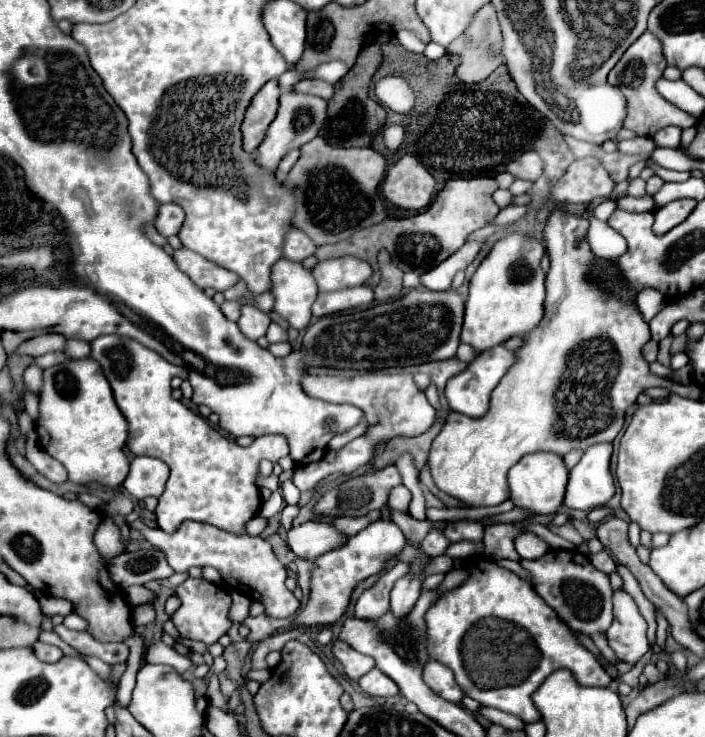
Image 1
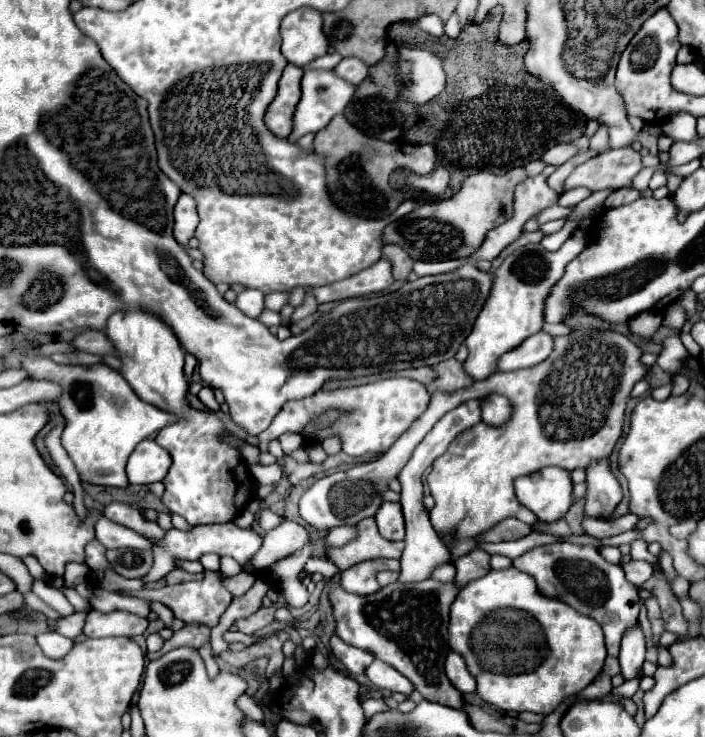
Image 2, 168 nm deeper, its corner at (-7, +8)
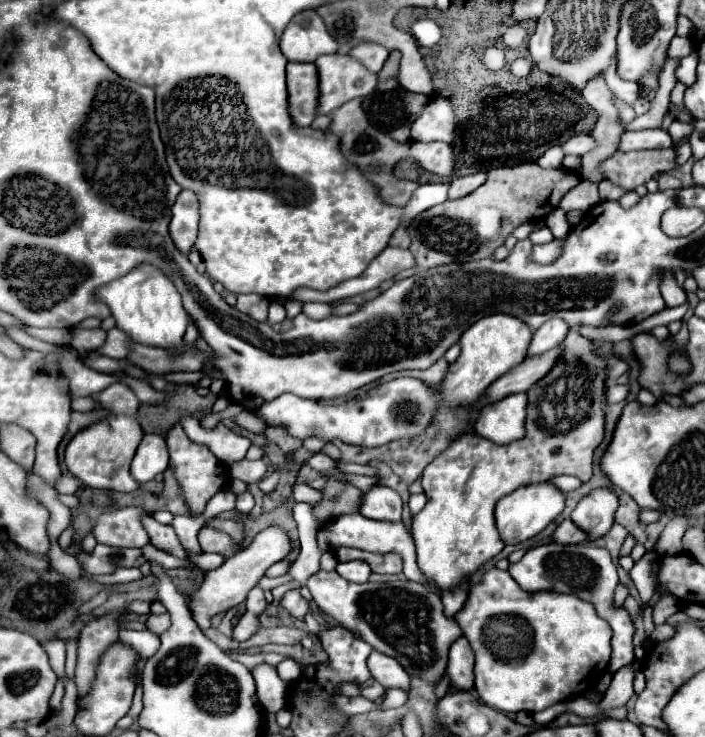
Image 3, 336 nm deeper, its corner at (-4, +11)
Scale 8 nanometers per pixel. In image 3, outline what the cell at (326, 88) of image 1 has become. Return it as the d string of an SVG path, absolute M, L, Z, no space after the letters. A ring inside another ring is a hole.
M358 43L350 51L350 55L356 57L360 63L364 63L366 69L378 73L382 69L382 65L386 63L390 51L384 45L378 45L378 43Z

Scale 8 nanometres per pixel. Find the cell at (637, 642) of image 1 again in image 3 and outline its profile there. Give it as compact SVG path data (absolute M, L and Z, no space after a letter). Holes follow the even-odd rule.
M632 663L632 665L624 665L622 669L618 669L614 673L612 683L610 683L608 691L604 693L604 699L600 701L600 709L602 711L624 707L628 703L628 699L634 695L632 681L634 681L634 673L638 669L640 669L640 665L638 663Z

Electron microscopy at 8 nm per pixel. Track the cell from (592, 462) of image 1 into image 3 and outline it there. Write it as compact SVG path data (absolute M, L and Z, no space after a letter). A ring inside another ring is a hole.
M596 489L578 503L570 519L578 525L578 529L584 529L590 541L596 541L610 531L616 507L618 497L610 489Z

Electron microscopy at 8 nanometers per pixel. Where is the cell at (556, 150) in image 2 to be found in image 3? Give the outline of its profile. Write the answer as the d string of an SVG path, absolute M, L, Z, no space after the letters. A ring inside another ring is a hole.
M576 135L568 143L564 143L564 151L568 155L584 155L596 147L596 141L592 135Z

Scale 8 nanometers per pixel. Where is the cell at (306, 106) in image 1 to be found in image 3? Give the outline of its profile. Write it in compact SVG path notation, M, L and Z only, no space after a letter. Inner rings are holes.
M322 55L316 61L320 73L320 101L318 113L328 115L354 97L374 93L378 75L370 73L360 61L350 55Z

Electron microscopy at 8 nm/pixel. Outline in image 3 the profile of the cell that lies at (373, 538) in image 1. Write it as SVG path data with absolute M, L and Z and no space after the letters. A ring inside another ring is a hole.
M374 485L364 493L360 515L378 521L400 521L402 517L402 499L400 495L384 485Z

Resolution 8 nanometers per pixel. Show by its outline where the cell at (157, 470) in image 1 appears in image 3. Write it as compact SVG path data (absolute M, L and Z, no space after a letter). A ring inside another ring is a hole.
M146 433L132 459L130 471L132 471L134 479L144 477L144 479L136 479L136 481L148 483L158 473L164 473L168 469L168 463L170 463L170 457L168 457L166 439L156 433Z

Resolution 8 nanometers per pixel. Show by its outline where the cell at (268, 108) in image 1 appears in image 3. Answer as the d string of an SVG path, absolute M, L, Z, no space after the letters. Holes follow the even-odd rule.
M288 63L290 115L300 127L316 119L318 107L318 69L314 63Z

